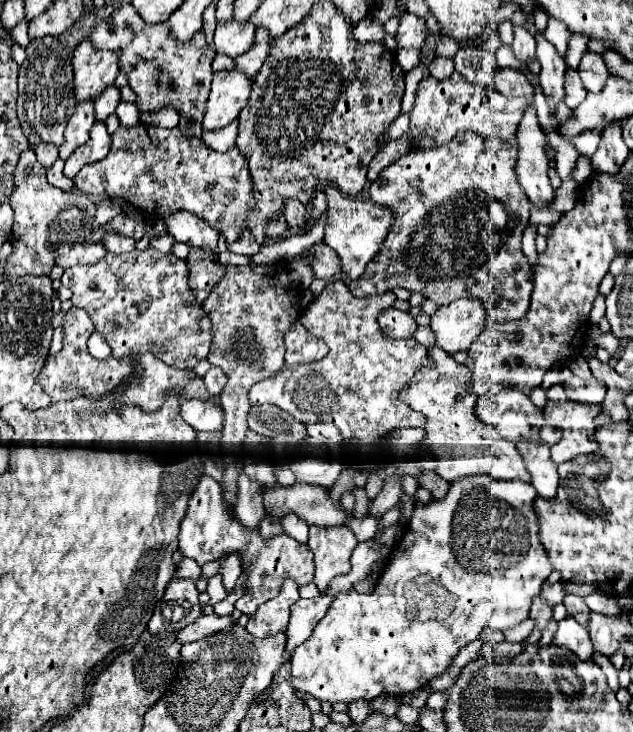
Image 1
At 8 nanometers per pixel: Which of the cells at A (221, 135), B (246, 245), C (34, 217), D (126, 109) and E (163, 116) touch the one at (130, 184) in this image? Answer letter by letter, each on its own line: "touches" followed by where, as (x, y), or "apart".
A: touches (215, 150)
B: touches (238, 236)
C: touches (85, 193)
D: touches (129, 126)
E: touches (157, 126)

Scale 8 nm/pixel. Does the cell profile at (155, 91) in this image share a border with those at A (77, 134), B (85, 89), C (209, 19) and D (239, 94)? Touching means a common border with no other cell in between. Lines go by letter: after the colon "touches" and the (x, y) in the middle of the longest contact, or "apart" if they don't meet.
A: apart
B: touches (105, 51)
C: touches (205, 37)
D: touches (207, 98)

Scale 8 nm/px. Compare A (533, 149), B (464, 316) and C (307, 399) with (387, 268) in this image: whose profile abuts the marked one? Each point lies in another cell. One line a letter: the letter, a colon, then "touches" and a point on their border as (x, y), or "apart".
A: touches (519, 182)
B: touches (468, 298)
C: touches (365, 296)

